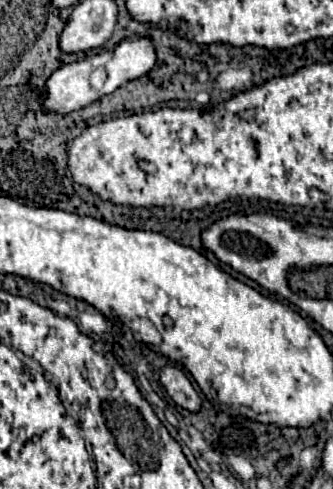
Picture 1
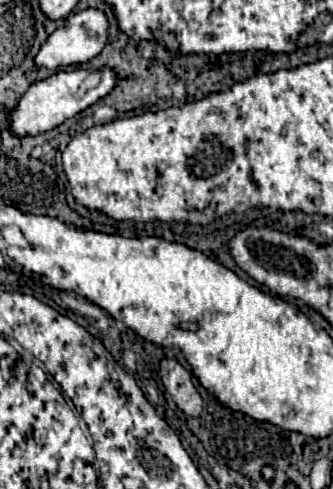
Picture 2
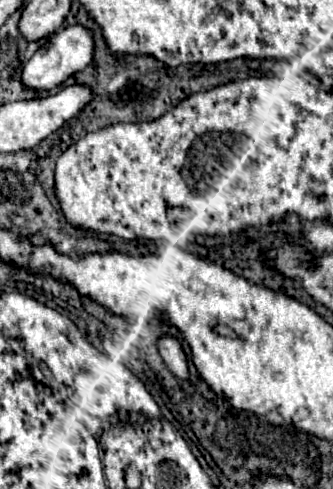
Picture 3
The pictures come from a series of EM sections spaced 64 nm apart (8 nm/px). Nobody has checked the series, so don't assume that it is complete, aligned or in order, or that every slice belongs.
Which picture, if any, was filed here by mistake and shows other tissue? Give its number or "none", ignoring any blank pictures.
none

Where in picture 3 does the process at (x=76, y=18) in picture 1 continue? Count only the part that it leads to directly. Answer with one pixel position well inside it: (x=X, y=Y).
(x=71, y=51)

